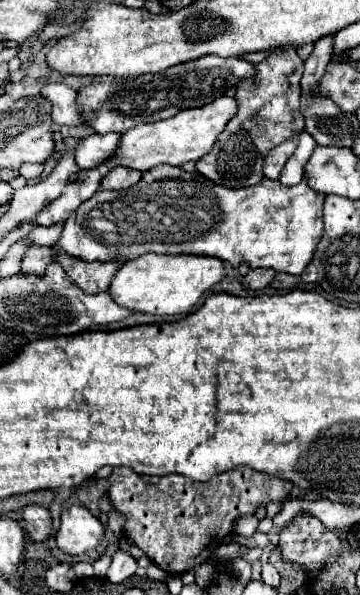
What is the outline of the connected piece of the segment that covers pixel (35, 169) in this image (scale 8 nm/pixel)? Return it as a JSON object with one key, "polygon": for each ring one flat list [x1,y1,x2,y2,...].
{"polygon":[[23,164,23,166,19,166,19,174,21,174,25,180,41,178,41,174,43,174,43,164]]}

